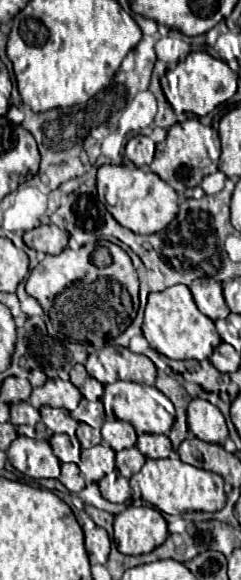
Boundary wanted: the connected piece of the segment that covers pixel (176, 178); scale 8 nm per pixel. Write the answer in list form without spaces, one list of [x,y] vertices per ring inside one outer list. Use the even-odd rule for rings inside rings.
[[[191,117],[183,123],[175,123],[163,143],[157,143],[155,159],[151,163],[151,171],[157,173],[165,183],[169,183],[177,193],[183,193],[187,187],[197,187],[201,179],[213,171],[217,171],[217,161],[221,155],[219,135],[213,127],[205,127],[197,117]]]

